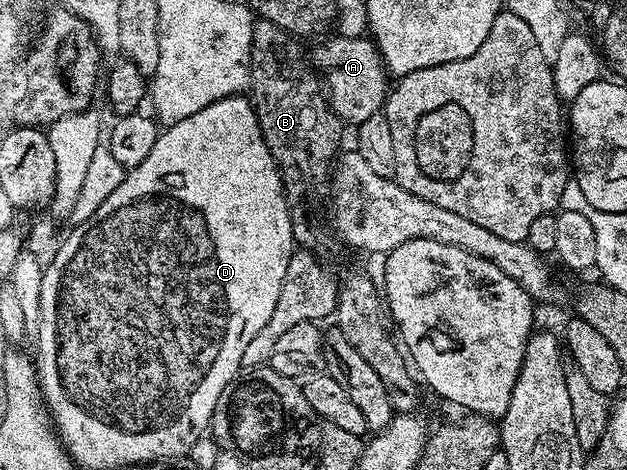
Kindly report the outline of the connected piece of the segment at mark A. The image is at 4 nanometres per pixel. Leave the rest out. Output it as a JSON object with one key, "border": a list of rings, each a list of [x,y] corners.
{"border":[[[367,36],[342,37],[320,49],[316,57],[320,60],[319,68],[328,72],[326,77],[326,96],[328,104],[340,116],[341,122],[360,126],[364,120],[377,116],[384,108],[384,102],[390,92],[390,74],[384,67],[384,60],[376,50],[375,41]]]}

